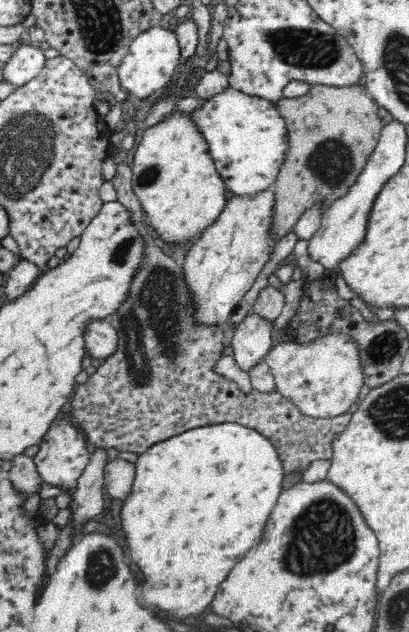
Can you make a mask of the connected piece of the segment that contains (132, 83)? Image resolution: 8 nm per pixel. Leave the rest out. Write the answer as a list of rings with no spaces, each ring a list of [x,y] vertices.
[[[154,24],[130,42],[127,56],[123,57],[119,65],[118,77],[121,86],[131,93],[132,98],[143,99],[159,93],[159,90],[166,91],[179,64],[181,64],[181,47],[176,33]]]

